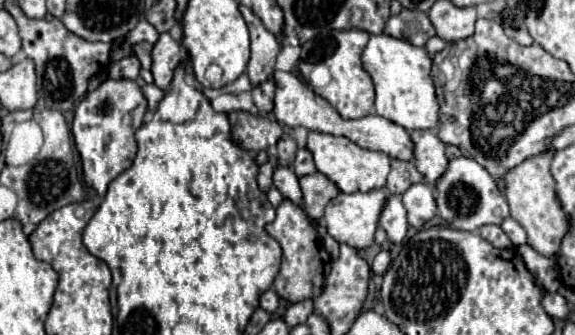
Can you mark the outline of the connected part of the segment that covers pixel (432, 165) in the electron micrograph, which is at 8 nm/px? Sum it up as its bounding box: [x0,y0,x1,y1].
[411,129,447,183]

